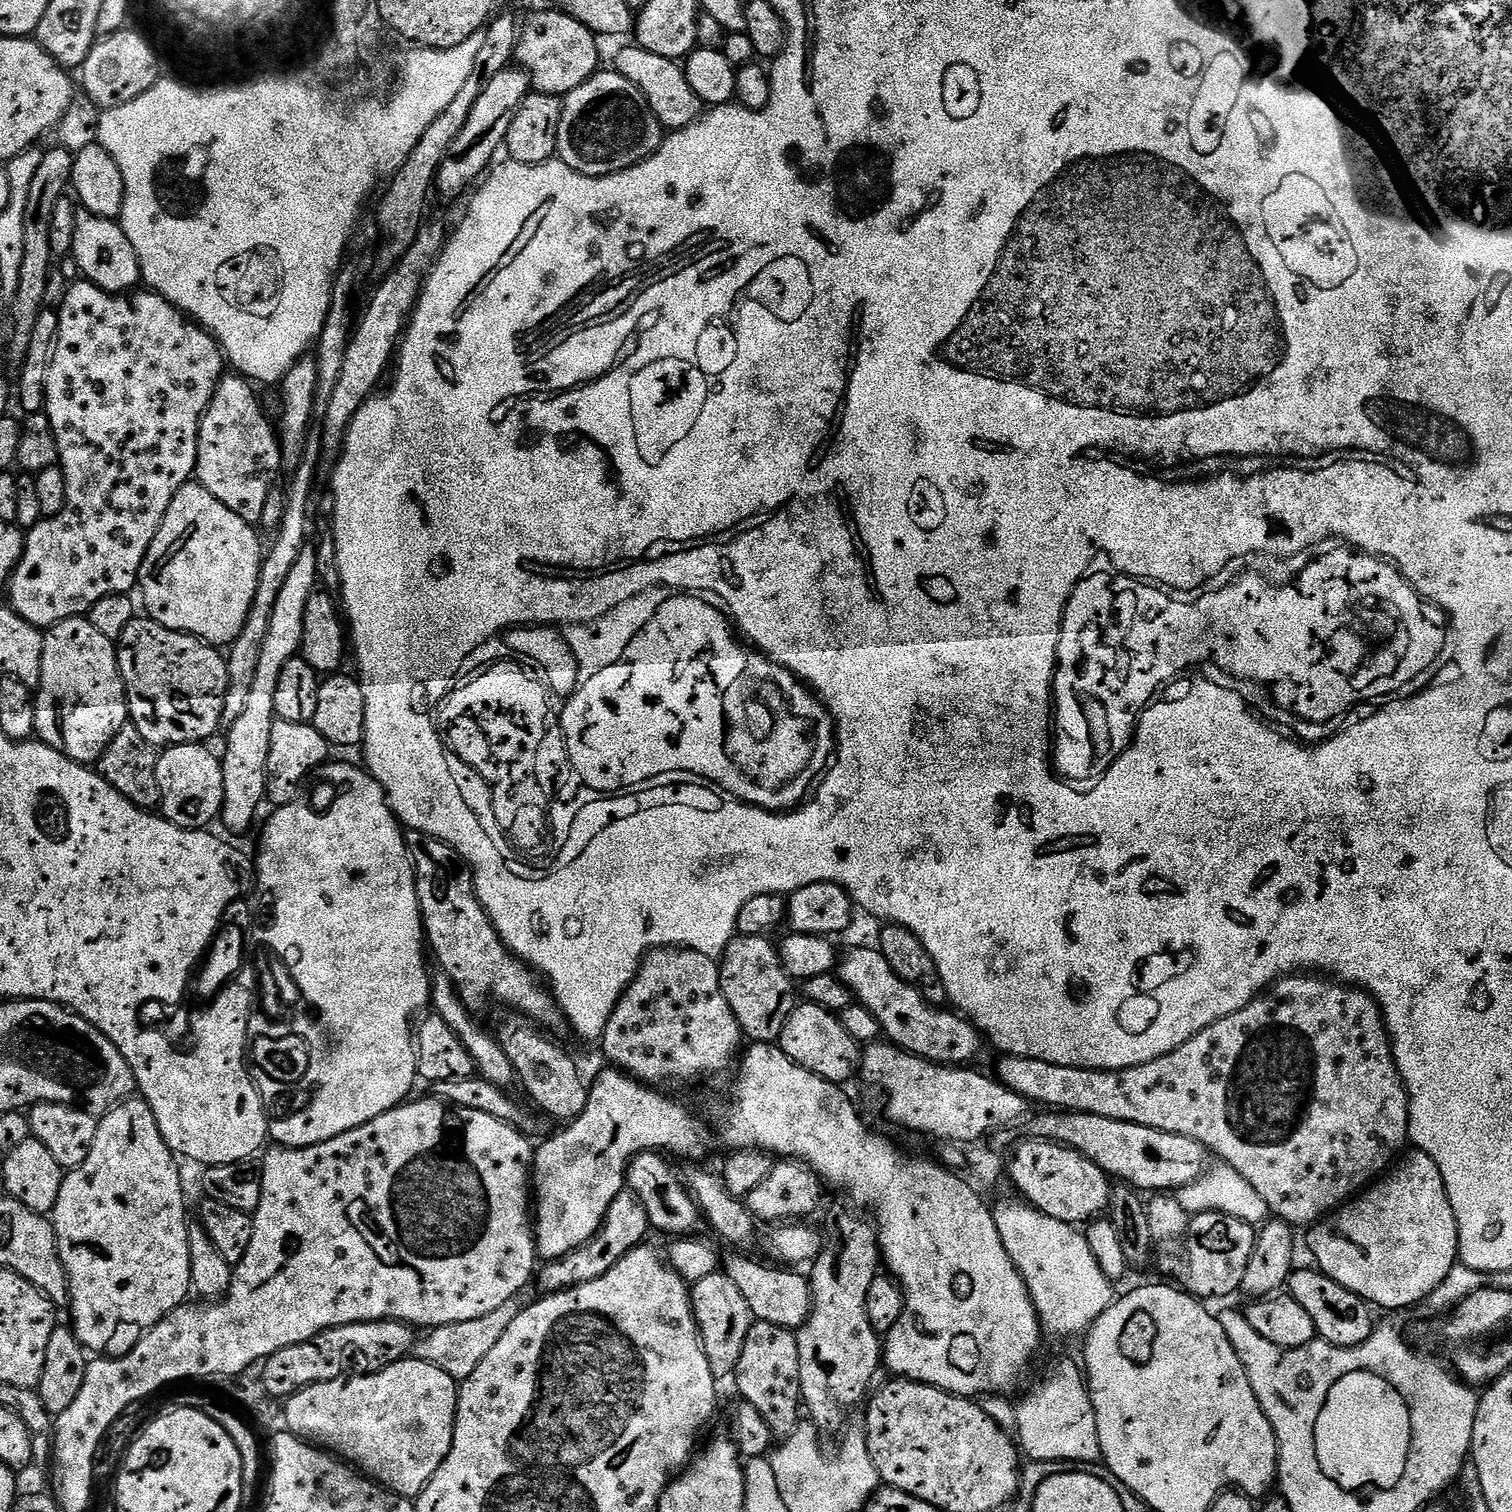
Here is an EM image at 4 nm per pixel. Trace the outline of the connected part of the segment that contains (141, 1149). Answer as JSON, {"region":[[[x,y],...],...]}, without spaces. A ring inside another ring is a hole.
{"region":[[[129,1098],[125,1101],[121,1101],[117,1105],[113,1105],[112,1108],[110,1108],[108,1112],[106,1112],[97,1121],[94,1143],[91,1146],[90,1154],[87,1155],[86,1162],[80,1164],[79,1167],[77,1168],[71,1169],[65,1175],[62,1184],[62,1189],[59,1191],[58,1194],[58,1202],[55,1203],[55,1210],[53,1213],[51,1213],[50,1218],[53,1222],[53,1228],[56,1234],[56,1245],[59,1248],[59,1258],[68,1276],[68,1290],[69,1290],[68,1308],[69,1310],[70,1309],[72,1310],[72,1321],[70,1321],[72,1329],[75,1336],[78,1338],[80,1344],[83,1345],[83,1347],[93,1355],[105,1356],[108,1357],[109,1359],[120,1359],[121,1357],[125,1356],[126,1353],[129,1353],[130,1350],[133,1349],[134,1346],[142,1338],[142,1336],[136,1336],[136,1322],[152,1322],[152,1320],[155,1320],[156,1323],[159,1323],[159,1321],[164,1320],[165,1317],[167,1317],[169,1313],[173,1311],[173,1309],[181,1306],[181,1304],[183,1304],[183,1302],[189,1297],[187,1296],[187,1294],[190,1290],[190,1286],[192,1286],[193,1283],[192,1259],[190,1258],[190,1252],[189,1252],[189,1232],[188,1232],[189,1221],[188,1218],[186,1218],[186,1204],[184,1202],[184,1190],[182,1188],[182,1178],[180,1176],[180,1170],[178,1168],[177,1163],[179,1163],[179,1161],[175,1156],[175,1153],[169,1150],[168,1144],[165,1142],[165,1139],[162,1138],[161,1131],[158,1130],[157,1120],[154,1118],[152,1107],[148,1103],[146,1103],[142,1098]],[[151,1288],[155,1288],[155,1290],[157,1290],[158,1292],[158,1312],[154,1312],[154,1314],[152,1314],[152,1306],[148,1306],[148,1308],[146,1308],[146,1300],[144,1300],[144,1298],[148,1298],[148,1291]]]}

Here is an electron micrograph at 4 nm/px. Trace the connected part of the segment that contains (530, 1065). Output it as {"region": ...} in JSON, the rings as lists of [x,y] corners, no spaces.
{"region":[[[512,1014],[509,1020],[500,1024],[498,1039],[504,1048],[506,1058],[510,1058],[510,1066],[515,1079],[520,1080],[522,1087],[528,1091],[528,1096],[537,1104],[535,1107],[552,1108],[552,1112],[563,1122],[571,1122],[586,1110],[589,1085],[584,1084],[584,1076],[578,1065],[572,1061],[572,1056],[564,1048],[559,1048],[552,1040],[543,1036],[541,1029],[528,1017]]]}

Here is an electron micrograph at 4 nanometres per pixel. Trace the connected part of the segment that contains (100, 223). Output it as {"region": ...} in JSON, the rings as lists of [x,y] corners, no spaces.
{"region":[[[83,210],[77,211],[74,246],[70,256],[71,259],[76,259],[76,264],[80,267],[79,275],[83,279],[107,292],[128,294],[141,283],[138,254],[134,254],[134,246],[130,246],[130,238],[126,238],[117,221],[98,218]]]}

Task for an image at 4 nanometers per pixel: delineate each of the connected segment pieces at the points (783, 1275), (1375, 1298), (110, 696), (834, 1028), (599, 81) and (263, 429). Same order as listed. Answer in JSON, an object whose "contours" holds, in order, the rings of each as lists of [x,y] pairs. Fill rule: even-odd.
{"contours":[[[[732,1256],[725,1264],[723,1261],[722,1268],[730,1282],[734,1282],[738,1290],[742,1290],[742,1298],[746,1298],[746,1306],[750,1306],[756,1320],[766,1322],[770,1326],[798,1330],[812,1312],[812,1286],[809,1277],[799,1276],[796,1273],[799,1271],[788,1266],[768,1264],[747,1260],[744,1256]]],[[[1419,1150],[1410,1152],[1395,1166],[1389,1167],[1386,1174],[1381,1175],[1367,1191],[1349,1199],[1327,1218],[1311,1225],[1307,1233],[1308,1248],[1316,1259],[1315,1267],[1377,1309],[1408,1308],[1419,1300],[1420,1303],[1427,1301],[1431,1292],[1458,1263],[1458,1228],[1442,1174],[1434,1158]]],[[[83,616],[63,620],[61,624],[44,632],[42,646],[42,678],[36,697],[36,736],[54,750],[66,754],[74,762],[95,765],[102,754],[114,742],[116,735],[129,723],[128,691],[124,689],[124,679],[120,673],[120,663],[116,657],[117,645],[105,638],[99,630],[94,630]]],[[[797,1003],[790,1018],[786,1018],[786,1026],[782,1026],[778,1047],[797,1066],[826,1078],[831,1084],[843,1085],[858,1068],[858,1045],[846,1034],[839,1015],[817,1004]]],[[[598,70],[562,100],[556,156],[583,176],[609,176],[641,164],[662,146],[666,129],[654,118],[642,90],[614,70]]],[[[225,374],[220,380],[214,398],[205,410],[200,423],[199,452],[194,473],[197,483],[218,498],[218,502],[222,502],[230,510],[247,514],[246,519],[253,526],[259,525],[260,515],[268,504],[268,491],[272,488],[272,479],[276,476],[275,468],[278,468],[282,460],[273,421],[271,424],[264,417],[264,412],[256,401],[255,390],[257,391],[245,377],[239,374]]]]}

